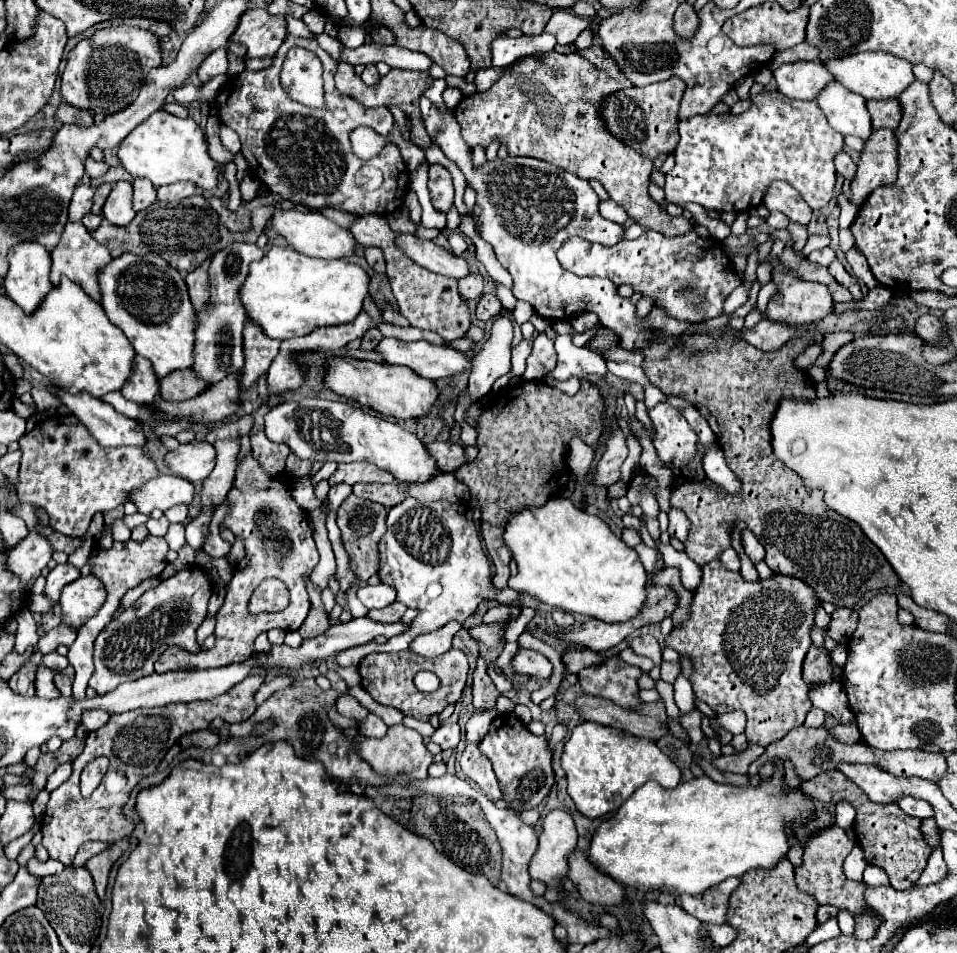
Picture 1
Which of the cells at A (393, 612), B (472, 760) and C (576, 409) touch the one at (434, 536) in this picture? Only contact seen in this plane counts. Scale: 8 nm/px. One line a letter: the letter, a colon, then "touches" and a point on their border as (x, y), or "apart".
A: touches (402, 603)
B: apart
C: touches (492, 584)

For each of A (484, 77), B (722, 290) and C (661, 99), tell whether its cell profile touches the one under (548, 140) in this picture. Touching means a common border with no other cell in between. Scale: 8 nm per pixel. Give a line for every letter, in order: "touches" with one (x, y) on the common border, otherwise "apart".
A: touches (493, 83)
B: touches (668, 236)
C: touches (612, 134)

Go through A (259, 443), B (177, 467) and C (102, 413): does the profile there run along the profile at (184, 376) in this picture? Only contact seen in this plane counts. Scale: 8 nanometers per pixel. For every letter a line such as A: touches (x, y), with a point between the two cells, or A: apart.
A: apart
B: apart
C: apart

